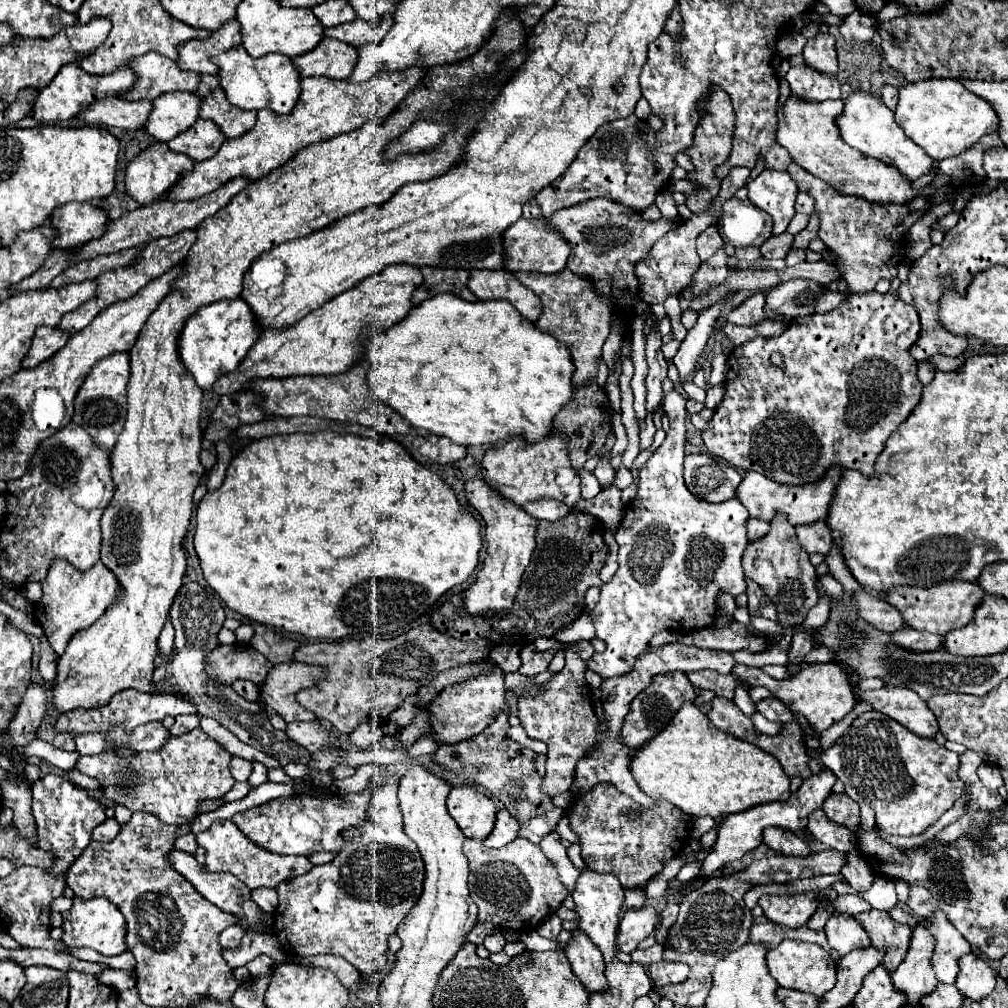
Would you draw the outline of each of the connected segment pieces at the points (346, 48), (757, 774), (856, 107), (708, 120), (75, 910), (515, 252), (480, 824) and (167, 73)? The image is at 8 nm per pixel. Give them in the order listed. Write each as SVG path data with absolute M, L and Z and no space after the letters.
M324 37L316 49L292 59L302 77L348 79L356 67L358 51L338 39Z
M690 703L680 707L668 727L634 755L630 771L646 795L670 801L692 817L716 819L768 801L790 799L790 777L782 771L778 759L752 743L718 731Z
M854 91L844 103L844 113L838 117L838 127L842 139L864 153L866 157L876 157L900 171L900 175L908 181L914 181L922 175L928 175L932 171L934 159L928 157L914 141L906 137L902 127L896 123L894 113L880 101L880 97L866 93L866 91Z
M714 87L714 91L710 91L710 99L706 103L708 107L708 113L706 117L700 121L698 129L696 129L696 137L694 137L694 145L686 151L686 155L692 159L692 163L696 165L696 171L690 173L690 181L694 183L702 183L706 189L702 189L700 193L696 195L688 195L688 201L686 201L686 207L692 211L692 213L702 213L708 209L712 197L716 197L718 189L720 189L720 179L714 175L714 167L722 165L732 149L732 133L734 133L734 109L732 109L732 103L730 103L730 97L724 95L724 91L718 91Z
M74 897L74 905L70 911L64 913L64 923L62 923L64 935L62 941L68 947L90 947L106 957L114 957L114 955L122 955L126 951L126 921L122 917L122 913L118 909L112 907L112 903L108 903L106 899L90 899L90 901L82 901L78 897Z
M546 217L536 219L518 219L510 229L506 229L504 235L504 247L506 247L506 269L508 271L538 271L538 273L558 273L566 267L566 261L572 253L570 243L562 239L558 231L546 221Z
M458 785L448 795L448 813L458 823L466 839L484 843L494 829L498 809L488 795L472 787Z
M154 51L134 59L130 67L136 71L138 81L136 85L122 95L122 99L136 101L136 99L156 99L162 93L172 91L196 91L200 85L202 75L192 71L182 71L176 61L162 57Z

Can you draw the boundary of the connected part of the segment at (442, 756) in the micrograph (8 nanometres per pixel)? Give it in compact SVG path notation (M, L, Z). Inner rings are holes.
M502 713L498 719L486 727L480 735L466 739L462 743L454 743L454 747L438 747L434 751L432 761L458 777L464 779L468 785L480 785L490 795L502 803L510 815L514 815L520 823L520 837L526 837L534 843L540 843L548 833L556 829L556 823L562 815L562 809L552 803L552 797L542 791L544 775L546 775L546 757L542 753L534 753L526 749L522 743L516 743L508 737L508 715Z

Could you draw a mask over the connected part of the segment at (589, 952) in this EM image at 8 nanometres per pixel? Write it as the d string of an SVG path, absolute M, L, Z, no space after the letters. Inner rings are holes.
M574 931L574 939L568 941L566 957L588 993L606 993L608 979L604 975L604 957L584 931Z

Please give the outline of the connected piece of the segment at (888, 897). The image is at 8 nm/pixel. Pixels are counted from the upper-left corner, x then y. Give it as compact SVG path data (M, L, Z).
M876 875L874 877L874 885L862 897L874 909L882 909L882 911L892 909L898 903L898 897L896 897L896 891L894 891L894 881L890 877L884 877L884 875Z

